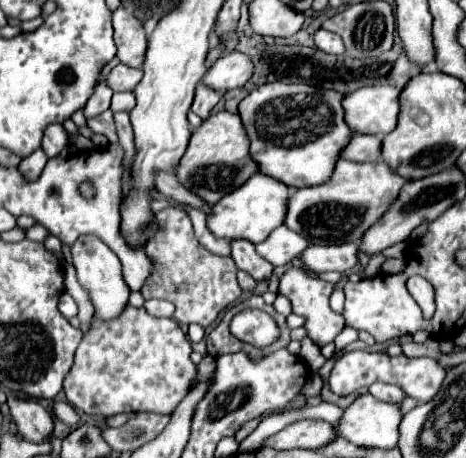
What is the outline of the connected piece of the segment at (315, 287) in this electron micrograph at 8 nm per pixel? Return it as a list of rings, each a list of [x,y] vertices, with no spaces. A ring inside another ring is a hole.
[[[290,268],[290,270],[286,270],[284,276],[280,278],[280,290],[278,292],[292,300],[294,314],[300,314],[300,316],[306,318],[306,330],[308,330],[308,336],[314,340],[314,344],[324,346],[324,344],[334,342],[334,338],[344,328],[344,318],[330,308],[332,284],[320,280],[318,276],[314,276],[306,268]]]

